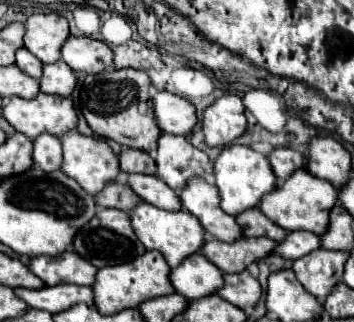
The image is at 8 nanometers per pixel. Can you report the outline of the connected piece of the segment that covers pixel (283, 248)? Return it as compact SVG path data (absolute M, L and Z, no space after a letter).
M293 231L293 233L287 233L287 237L283 241L277 243L275 253L281 255L283 259L291 259L293 261L293 259L299 259L301 255L307 255L313 249L319 249L315 233Z

